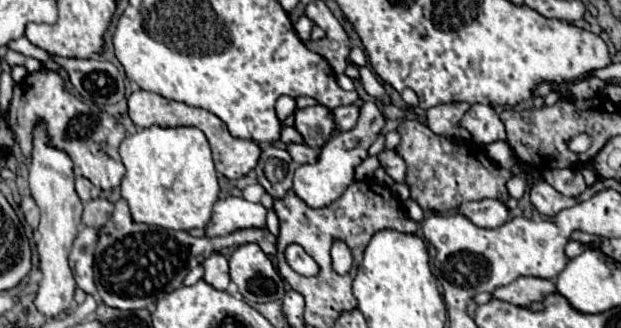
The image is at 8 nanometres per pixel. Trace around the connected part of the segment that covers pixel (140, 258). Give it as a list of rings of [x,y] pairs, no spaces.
[[[120,198],[114,204],[114,214],[108,218],[104,228],[100,230],[98,246],[96,246],[96,262],[94,262],[94,278],[96,288],[106,306],[118,310],[140,310],[148,304],[156,304],[166,294],[174,292],[182,286],[184,276],[194,264],[200,264],[212,252],[228,256],[240,244],[256,242],[264,254],[276,256],[276,236],[266,228],[248,228],[238,230],[228,236],[214,238],[194,238],[188,232],[164,230],[158,226],[146,226],[132,220],[128,212],[128,204]]]

